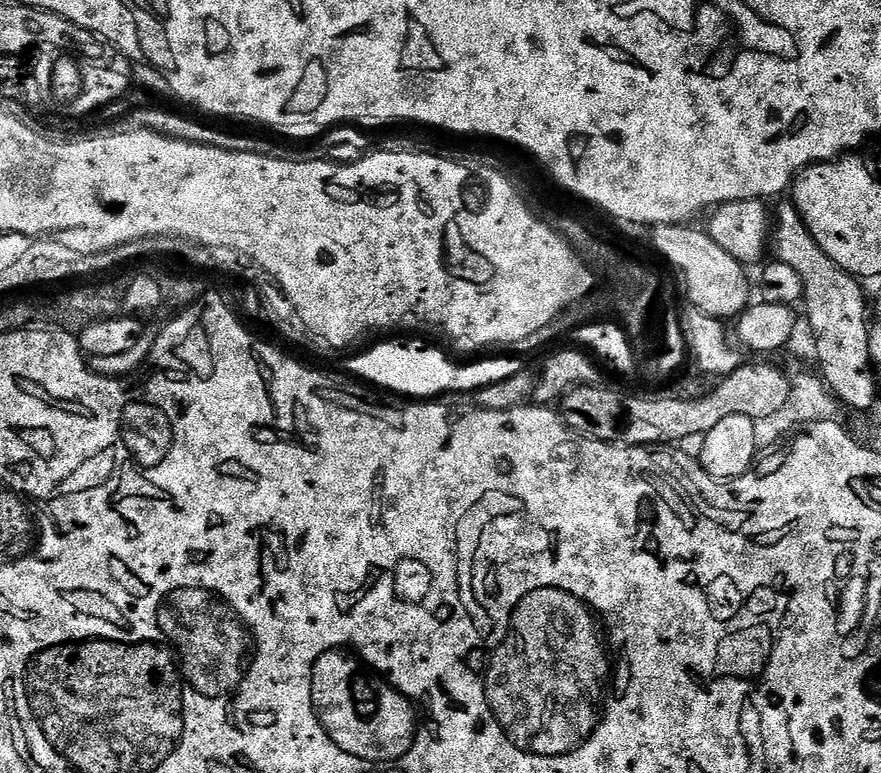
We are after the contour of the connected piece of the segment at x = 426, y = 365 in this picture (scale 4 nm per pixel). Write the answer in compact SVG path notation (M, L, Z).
M384 342L358 355L350 362L352 373L357 379L370 383L383 391L390 390L406 394L408 398L428 400L440 393L484 388L488 384L502 381L523 371L523 364L508 358L480 360L466 368L452 362L442 351L424 344L408 342Z

